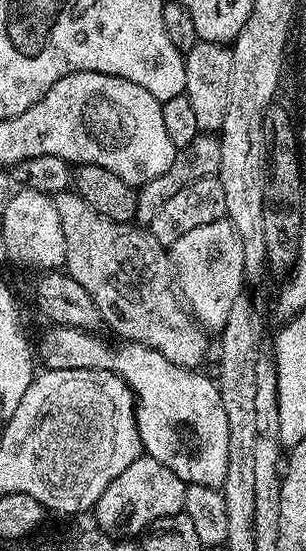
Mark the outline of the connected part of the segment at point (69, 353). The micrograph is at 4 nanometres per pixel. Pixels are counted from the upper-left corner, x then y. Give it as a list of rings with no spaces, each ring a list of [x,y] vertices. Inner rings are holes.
[[[56,325],[48,328],[50,331],[41,339],[41,344],[36,344],[35,351],[45,362],[44,366],[50,371],[55,369],[99,369],[100,371],[113,371],[117,376],[124,381],[127,386],[133,390],[135,396],[135,412],[137,415],[137,432],[141,438],[141,446],[144,454],[149,455],[155,461],[159,461],[163,465],[167,465],[167,469],[171,469],[171,473],[175,473],[175,477],[179,477],[185,484],[194,483],[195,485],[207,485],[218,489],[224,488],[225,478],[227,477],[227,416],[223,414],[223,401],[219,401],[219,389],[216,382],[212,378],[209,379],[205,375],[200,375],[202,372],[197,369],[180,367],[171,361],[167,361],[167,357],[163,357],[163,353],[159,353],[155,349],[145,347],[142,343],[122,342],[122,347],[113,348],[105,339],[100,339],[100,334],[92,331],[81,331],[78,327],[58,327]]]

